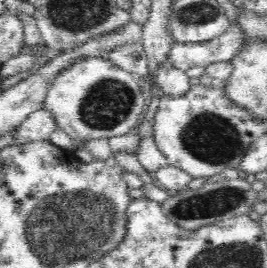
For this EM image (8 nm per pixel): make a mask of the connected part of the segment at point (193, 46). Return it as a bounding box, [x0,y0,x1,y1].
[168,25,245,73]

